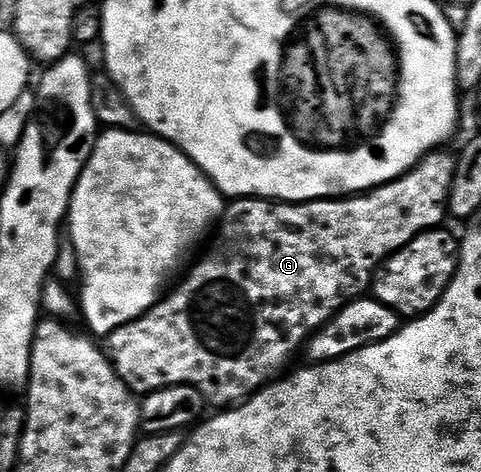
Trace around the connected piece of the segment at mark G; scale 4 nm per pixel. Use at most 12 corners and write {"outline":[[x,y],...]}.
{"outline":[[456,155],[351,197],[229,202],[106,354],[216,409],[281,378],[446,219]]}

